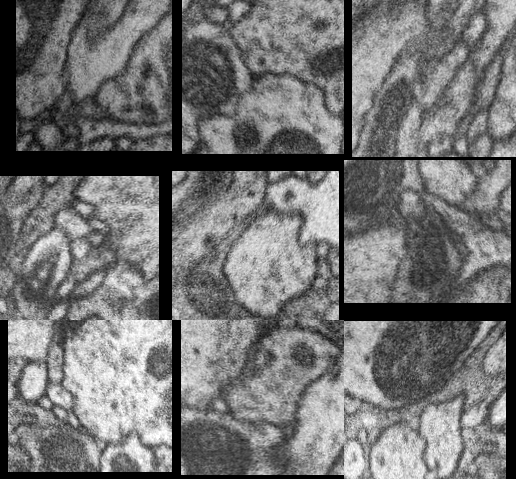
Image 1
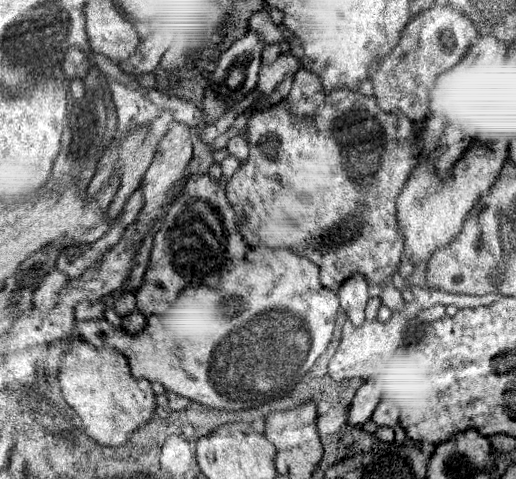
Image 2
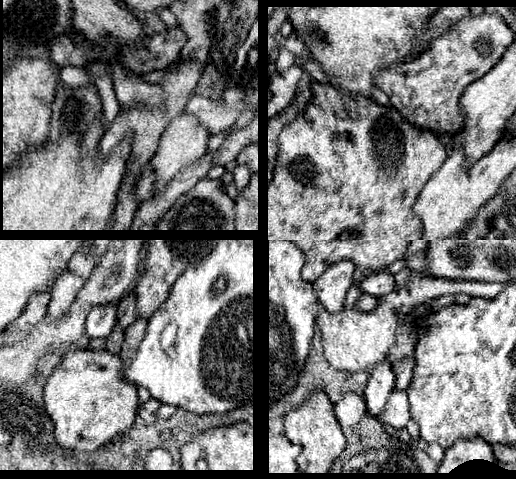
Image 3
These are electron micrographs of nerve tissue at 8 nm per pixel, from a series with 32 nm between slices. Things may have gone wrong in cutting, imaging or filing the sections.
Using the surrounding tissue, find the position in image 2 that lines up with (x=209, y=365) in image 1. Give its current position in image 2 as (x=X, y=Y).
(x=367, y=44)

